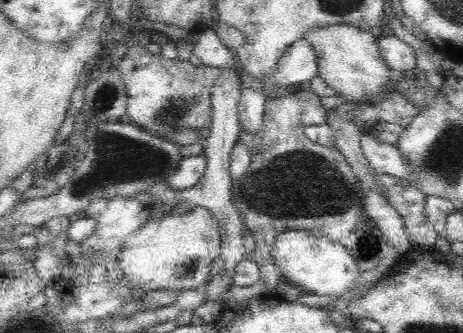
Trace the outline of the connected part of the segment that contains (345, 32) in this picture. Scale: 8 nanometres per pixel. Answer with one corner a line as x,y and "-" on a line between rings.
337,24
309,30
303,39
309,42
315,52
318,75
326,85
338,94
350,97
351,101
372,101
389,91
392,83
388,78
391,69
382,60
377,38
377,32

